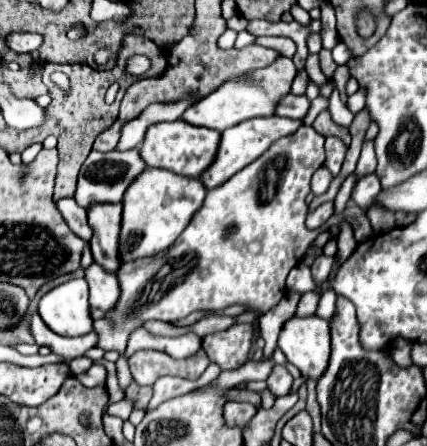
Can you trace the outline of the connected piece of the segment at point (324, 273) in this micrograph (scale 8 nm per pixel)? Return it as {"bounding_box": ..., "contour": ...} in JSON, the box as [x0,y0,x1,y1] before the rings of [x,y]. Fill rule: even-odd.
{"bounding_box":[311,255,333,283],"contour":[[[325,255],[317,257],[315,263],[313,263],[313,267],[311,267],[313,279],[315,279],[317,283],[323,281],[323,279],[327,279],[329,273],[331,273],[331,267],[333,267],[333,257],[325,257]]]}

